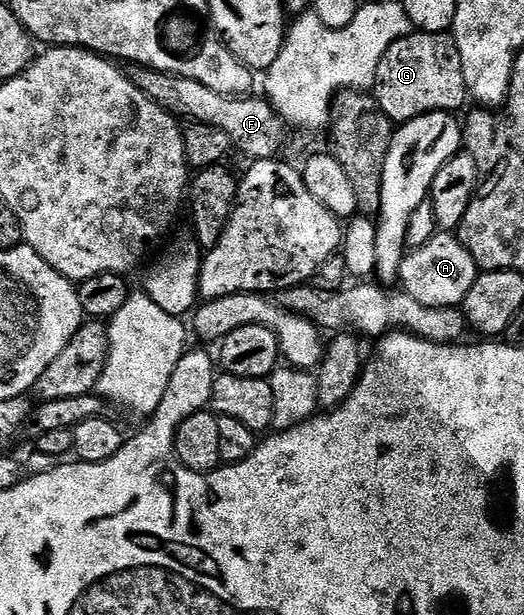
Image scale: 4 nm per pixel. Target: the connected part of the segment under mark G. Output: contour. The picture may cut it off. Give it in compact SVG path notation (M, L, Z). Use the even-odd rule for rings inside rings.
M412 32L394 42L385 52L385 56L381 56L381 64L377 64L373 97L377 100L381 112L389 116L392 124L402 124L417 116L425 116L438 110L459 112L459 109L469 102L469 95L465 84L465 72L461 72L461 52L457 52L454 37L447 32L442 34Z

